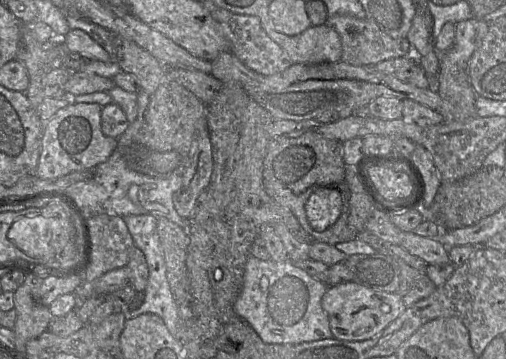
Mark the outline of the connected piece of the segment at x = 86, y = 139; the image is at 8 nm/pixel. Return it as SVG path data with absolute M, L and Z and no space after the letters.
M75 103L60 109L45 124L41 154L35 174L43 179L56 179L73 172L92 171L109 159L117 147L117 139L104 135L101 128L103 106Z

